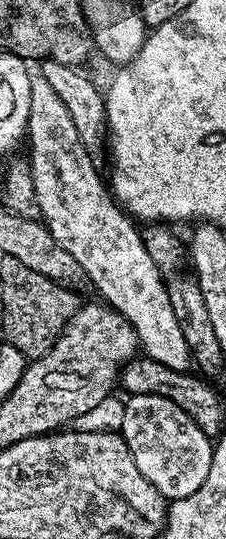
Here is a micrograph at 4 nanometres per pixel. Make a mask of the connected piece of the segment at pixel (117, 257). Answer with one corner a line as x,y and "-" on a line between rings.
28,65
25,81
29,84
25,142
31,145
31,179
43,225
53,240
81,264
86,281
99,289
98,297
129,320
146,357
165,364
165,368
190,371
191,349
185,344
185,332
181,332
173,304
169,304
167,284
145,248
140,227
115,201
105,178
99,175
100,167
85,152
85,144
81,144
65,103
57,97
49,80
45,80
42,69

